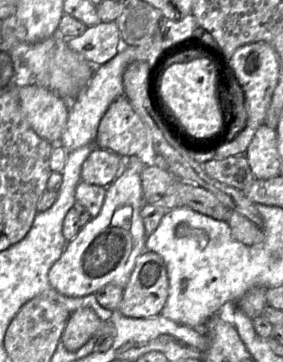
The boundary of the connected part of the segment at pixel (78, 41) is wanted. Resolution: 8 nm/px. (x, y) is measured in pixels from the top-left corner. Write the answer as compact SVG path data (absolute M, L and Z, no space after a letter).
M99 22L76 38L66 39L71 50L94 66L103 66L122 48L122 38L116 22Z

